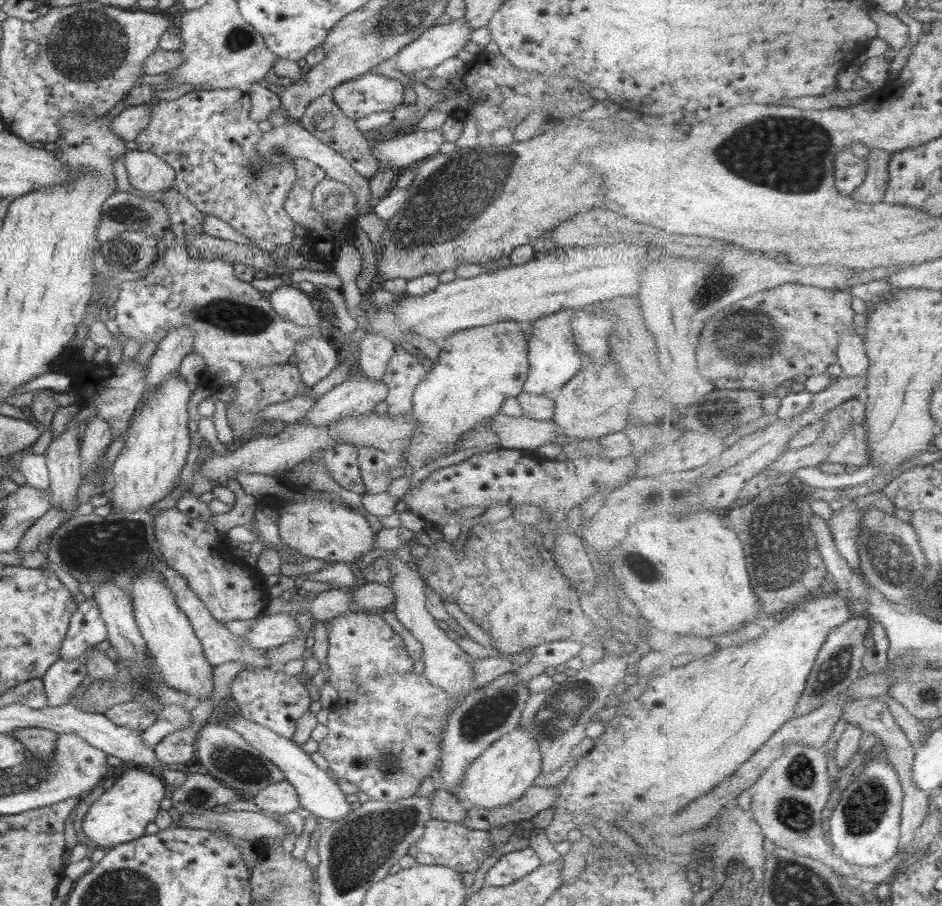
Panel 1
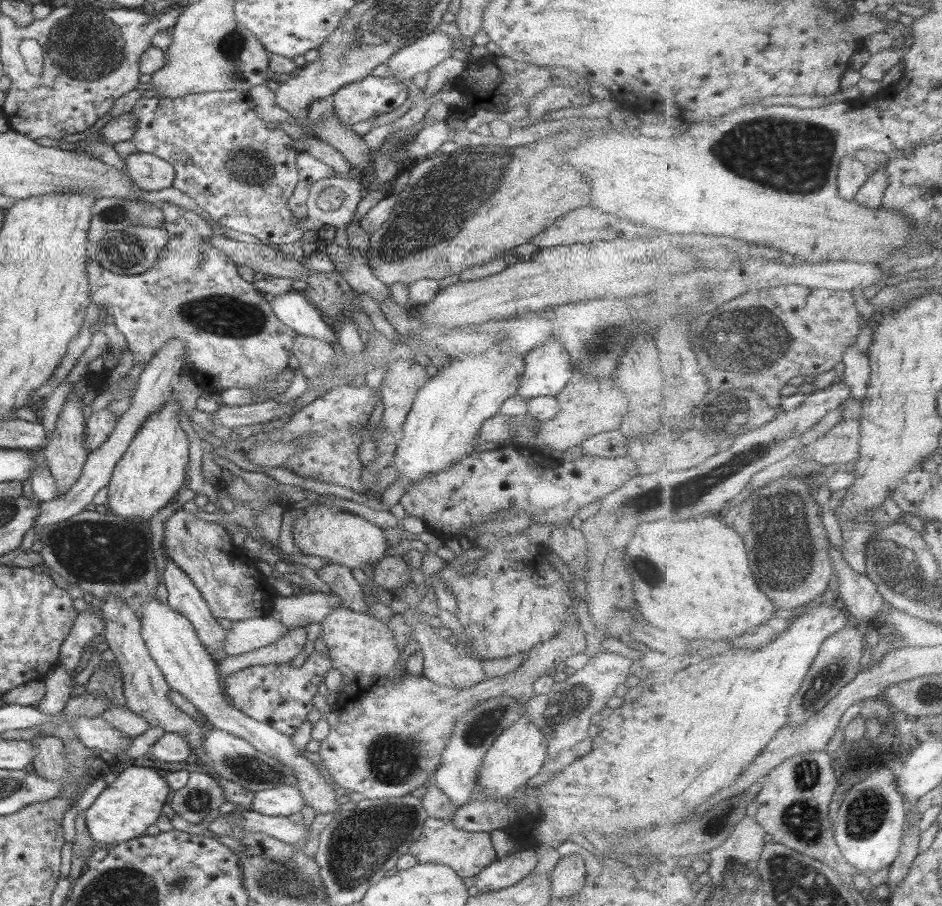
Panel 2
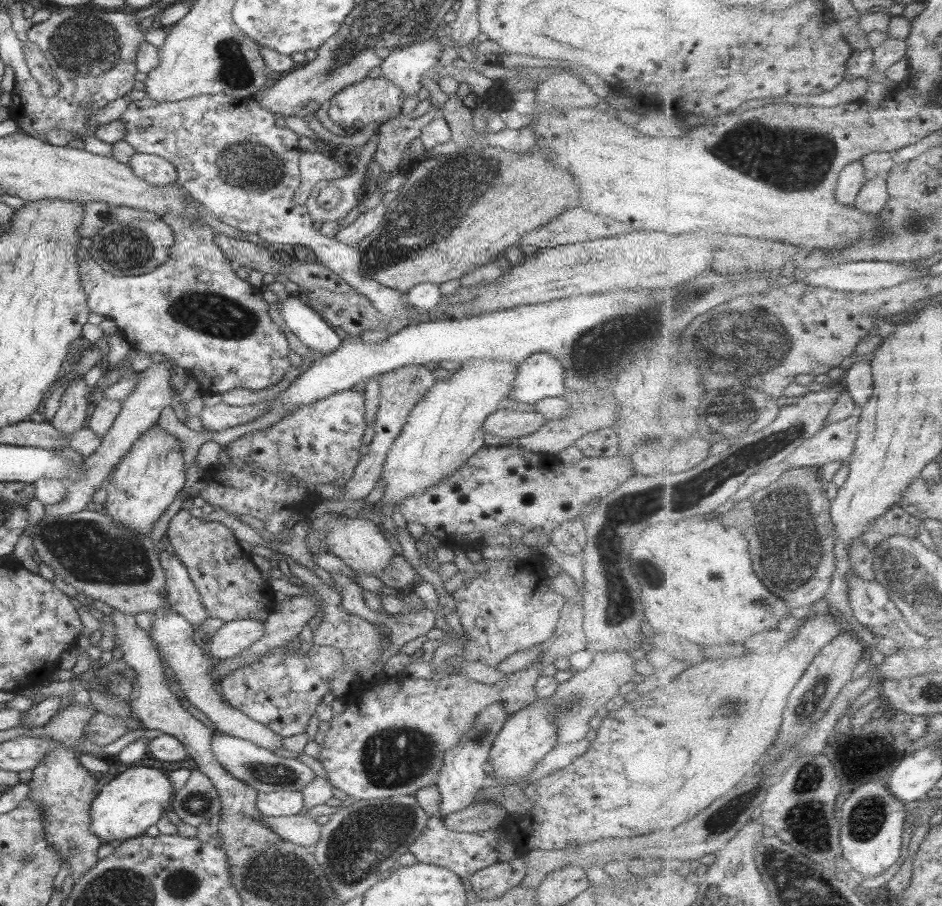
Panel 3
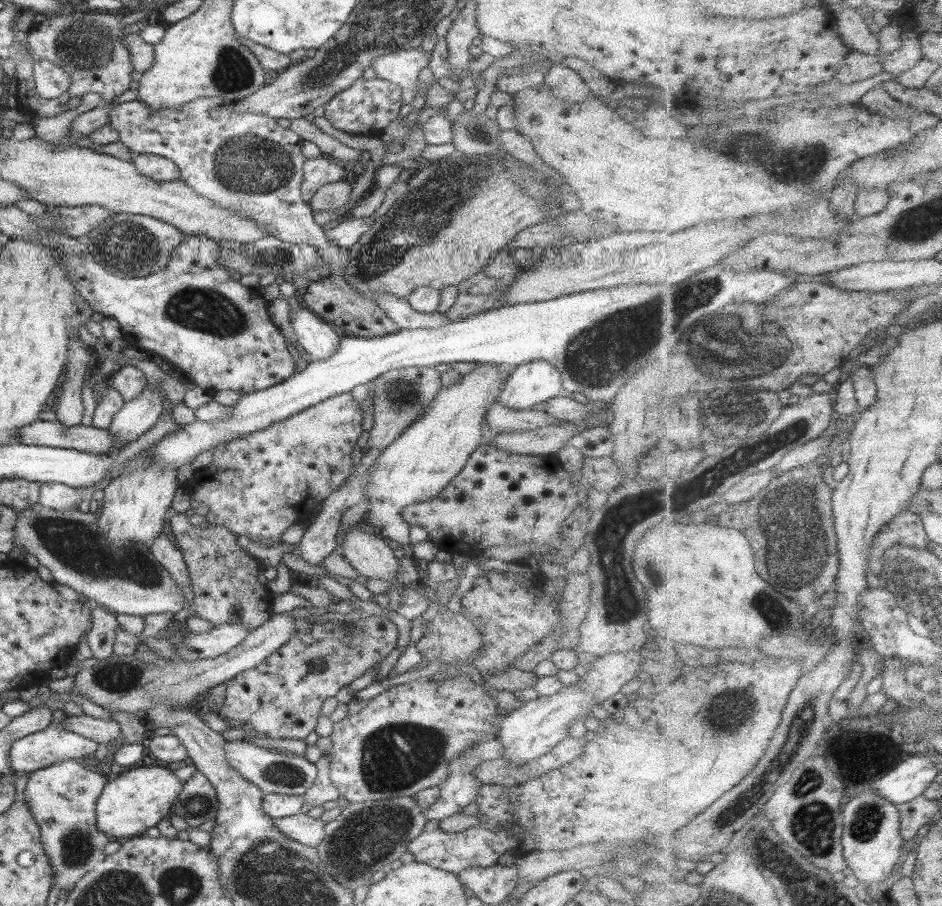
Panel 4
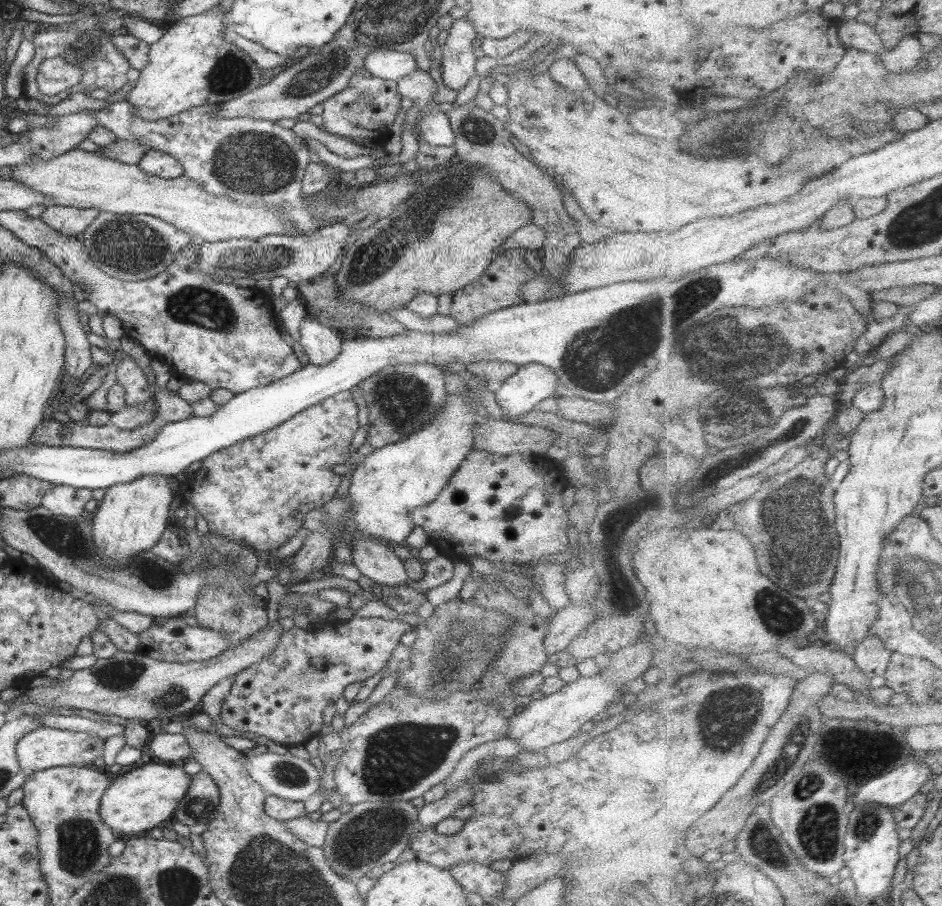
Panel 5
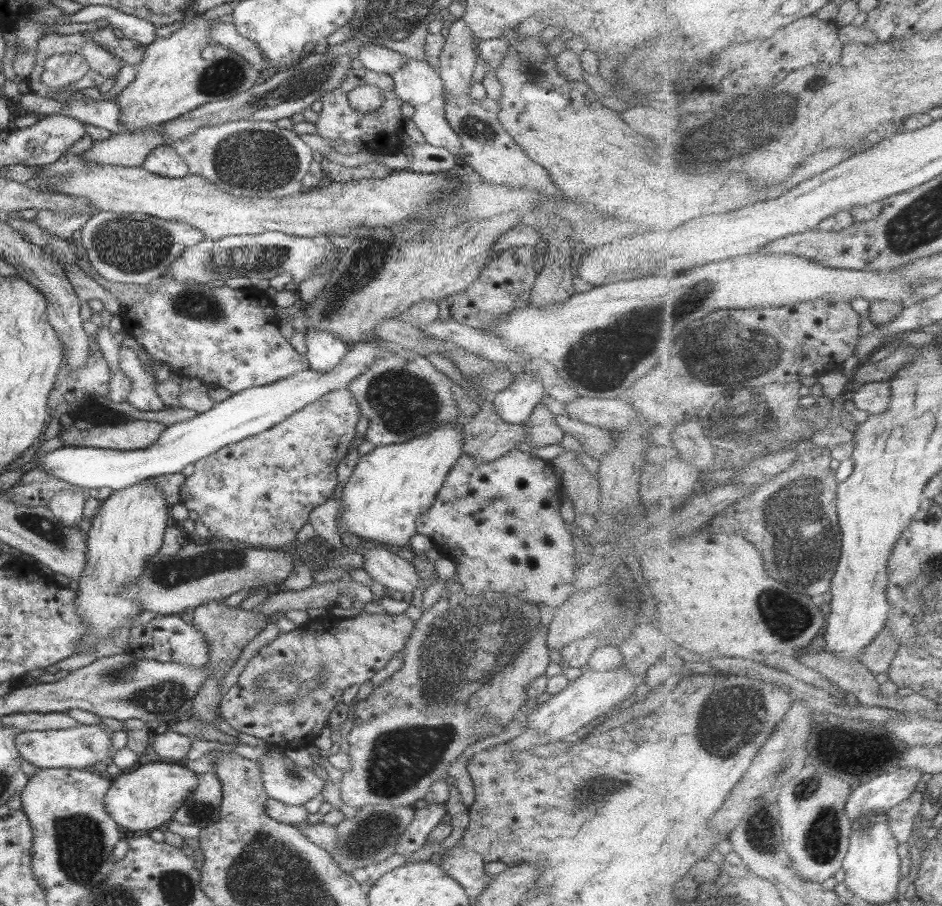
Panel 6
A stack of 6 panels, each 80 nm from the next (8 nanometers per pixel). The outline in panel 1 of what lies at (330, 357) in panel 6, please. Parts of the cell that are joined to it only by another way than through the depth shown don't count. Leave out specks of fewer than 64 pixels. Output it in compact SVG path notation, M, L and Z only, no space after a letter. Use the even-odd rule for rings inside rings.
M283 285L270 292L271 308L287 322L298 325L317 325L320 319L311 307L310 295L298 289L296 285Z

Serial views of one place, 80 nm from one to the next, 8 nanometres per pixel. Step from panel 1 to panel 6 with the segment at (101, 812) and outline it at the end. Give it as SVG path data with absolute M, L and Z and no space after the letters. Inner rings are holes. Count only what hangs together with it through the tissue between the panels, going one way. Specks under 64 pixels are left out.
M148 762L120 772L109 785L103 804L109 819L125 834L154 830L170 820L182 800L197 786L196 774L179 763Z

